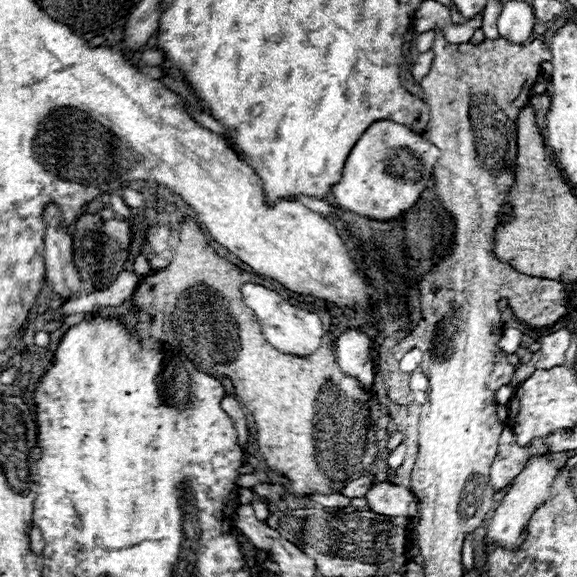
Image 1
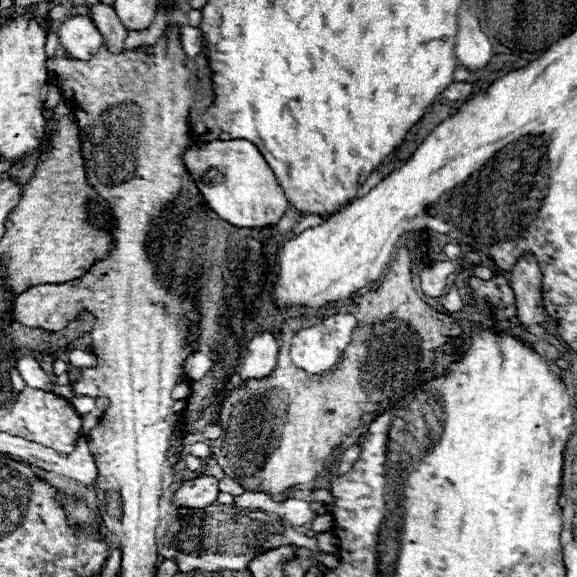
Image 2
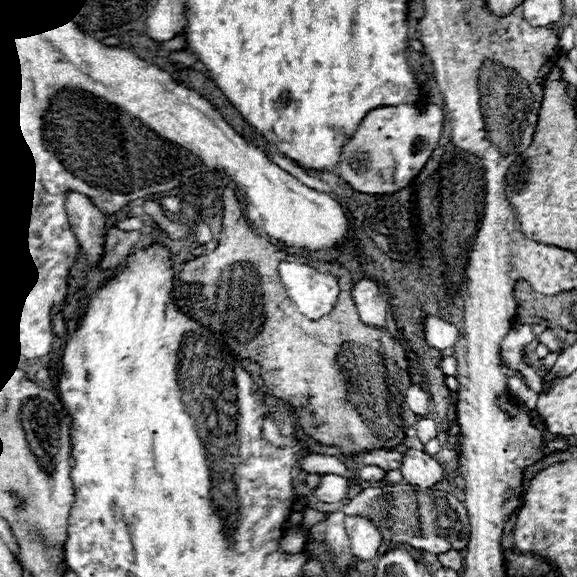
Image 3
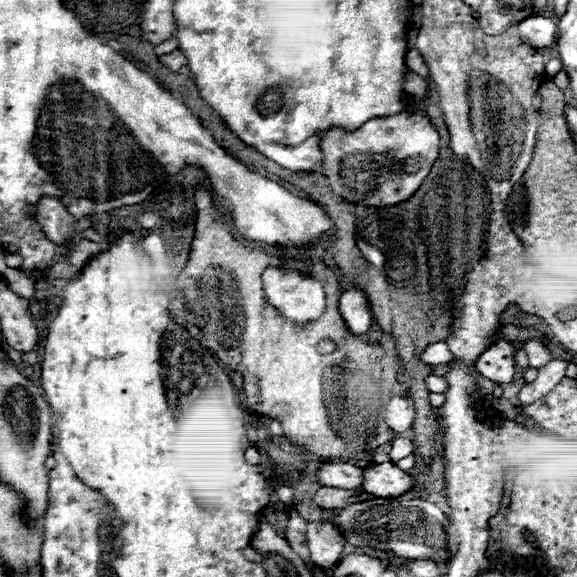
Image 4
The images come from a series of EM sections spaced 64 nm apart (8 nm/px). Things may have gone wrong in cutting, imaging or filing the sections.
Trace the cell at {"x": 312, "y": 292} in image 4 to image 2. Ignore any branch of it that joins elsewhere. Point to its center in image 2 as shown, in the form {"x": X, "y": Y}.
{"x": 316, "y": 351}

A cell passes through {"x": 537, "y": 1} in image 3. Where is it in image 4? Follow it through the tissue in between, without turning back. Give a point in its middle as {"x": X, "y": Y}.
{"x": 538, "y": 32}

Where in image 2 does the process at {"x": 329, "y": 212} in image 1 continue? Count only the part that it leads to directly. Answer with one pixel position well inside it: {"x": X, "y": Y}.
{"x": 309, "y": 221}

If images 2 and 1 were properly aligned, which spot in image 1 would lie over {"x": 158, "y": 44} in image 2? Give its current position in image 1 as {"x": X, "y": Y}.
{"x": 449, "y": 25}

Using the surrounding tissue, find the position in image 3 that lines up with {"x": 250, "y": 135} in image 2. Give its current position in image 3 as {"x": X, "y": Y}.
{"x": 374, "y": 104}

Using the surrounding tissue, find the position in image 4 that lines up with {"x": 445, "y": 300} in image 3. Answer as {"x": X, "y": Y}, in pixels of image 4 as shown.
{"x": 434, "y": 319}

